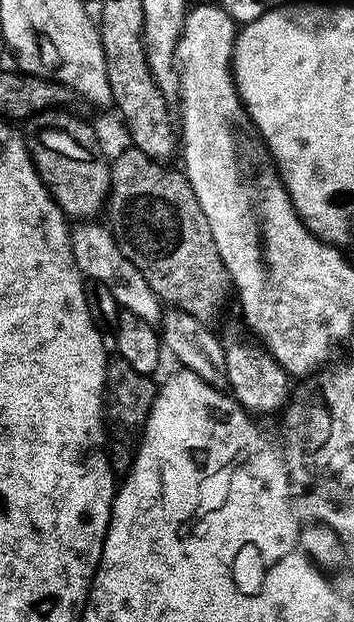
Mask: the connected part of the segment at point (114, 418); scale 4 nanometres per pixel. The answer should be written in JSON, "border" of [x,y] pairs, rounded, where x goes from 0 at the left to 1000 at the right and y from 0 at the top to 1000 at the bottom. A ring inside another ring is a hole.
{"border":[[[322,574],[297,592],[297,650],[302,654],[302,685],[314,693],[316,709],[305,712],[302,728],[319,749],[319,760],[350,765],[376,749],[376,736],[387,730],[398,696],[410,693],[415,669],[427,662],[427,650],[449,625],[446,616],[415,601],[381,598],[359,579]]]}

